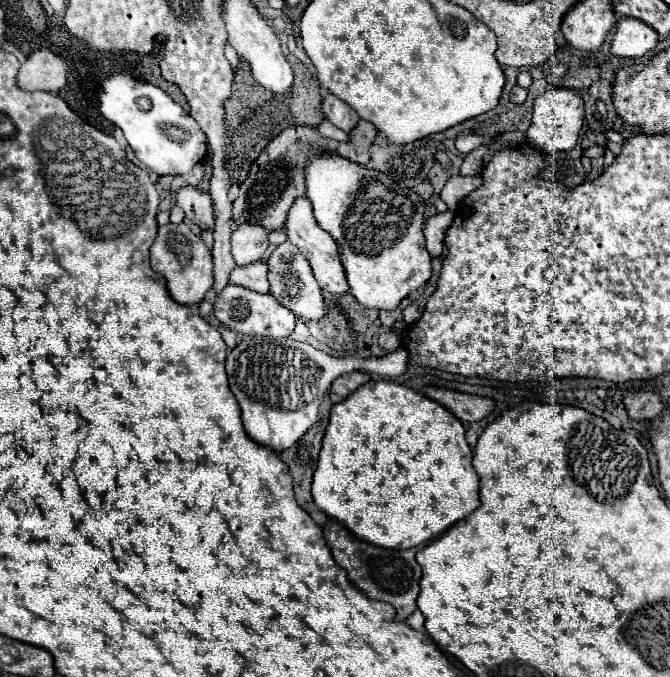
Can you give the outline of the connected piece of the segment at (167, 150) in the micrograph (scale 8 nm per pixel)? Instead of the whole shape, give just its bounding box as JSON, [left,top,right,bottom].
[99,75,207,177]

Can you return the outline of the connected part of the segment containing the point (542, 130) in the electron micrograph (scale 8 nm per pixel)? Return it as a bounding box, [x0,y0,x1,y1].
[527,87,583,153]

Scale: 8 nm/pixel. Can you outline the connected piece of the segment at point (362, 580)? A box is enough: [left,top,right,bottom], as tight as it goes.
[325,519,423,621]

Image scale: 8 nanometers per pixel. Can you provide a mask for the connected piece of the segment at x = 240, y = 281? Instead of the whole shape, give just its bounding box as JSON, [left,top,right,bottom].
[231,261,269,293]

